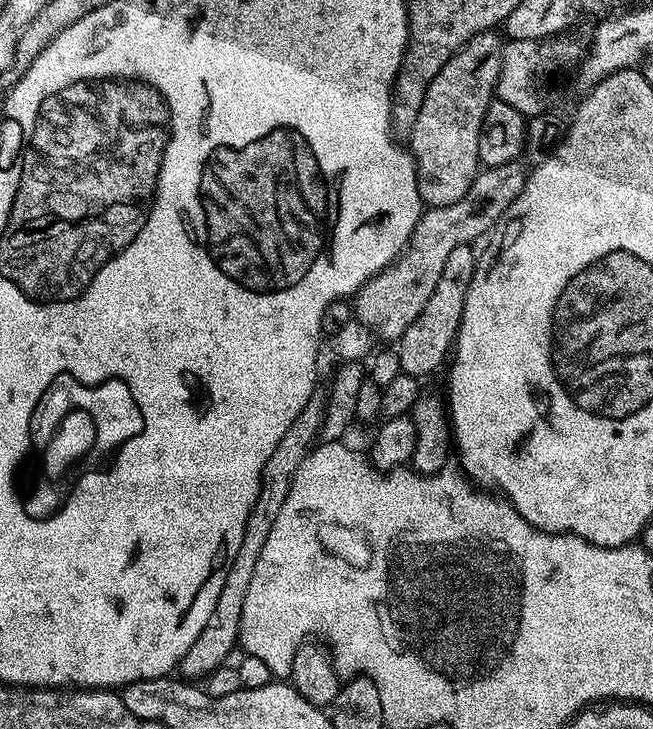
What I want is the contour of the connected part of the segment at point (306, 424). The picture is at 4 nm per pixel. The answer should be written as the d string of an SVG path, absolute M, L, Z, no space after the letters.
M312 395L310 402L302 406L302 414L298 414L298 418L290 422L290 430L286 430L282 442L278 442L278 447L274 449L274 454L266 458L266 466L262 466L260 493L250 510L250 518L246 518L242 546L238 546L238 554L228 567L222 594L218 594L218 602L214 602L214 611L210 613L206 626L202 626L202 634L194 638L194 646L190 646L190 650L186 650L186 654L180 660L178 672L181 677L196 682L199 681L199 676L207 678L212 672L229 663L228 655L231 654L232 647L237 647L240 638L242 606L246 602L246 590L250 590L250 581L254 579L254 566L258 566L258 554L262 554L262 549L266 546L266 538L274 526L274 518L278 518L282 506L286 506L286 494L290 494L290 482L294 482L294 474L302 466L302 462L308 457L308 453L312 451L321 435L325 407L326 400L323 395Z

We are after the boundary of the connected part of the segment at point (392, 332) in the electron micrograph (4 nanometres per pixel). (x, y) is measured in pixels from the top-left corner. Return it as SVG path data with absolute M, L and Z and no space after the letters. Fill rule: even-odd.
M520 162L484 168L477 173L470 190L458 202L448 207L425 209L406 251L374 279L368 280L357 292L353 303L357 321L371 330L381 341L399 341L406 332L406 327L418 318L431 294L434 294L451 251L455 247L475 243L476 239L483 239L489 235L524 189L527 181L527 169Z

